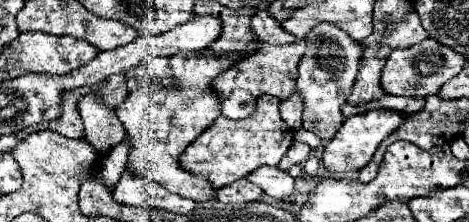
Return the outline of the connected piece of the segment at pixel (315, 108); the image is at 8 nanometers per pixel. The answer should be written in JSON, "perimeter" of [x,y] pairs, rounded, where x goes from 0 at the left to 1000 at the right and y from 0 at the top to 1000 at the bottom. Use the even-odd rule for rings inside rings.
{"perimeter":[[[701,99],[672,117],[650,189],[659,198],[659,234],[638,288],[633,351],[633,405],[650,450],[646,577],[676,604],[684,631],[706,631],[736,550],[727,514],[727,468],[740,450],[740,423],[748,423],[770,279],[770,234],[778,216],[770,189],[757,189],[731,135]]]}

